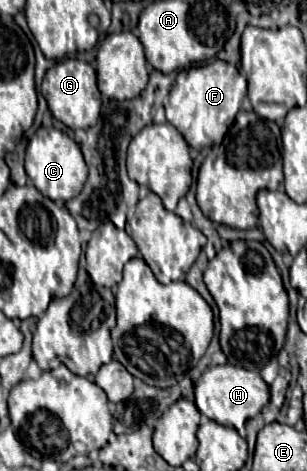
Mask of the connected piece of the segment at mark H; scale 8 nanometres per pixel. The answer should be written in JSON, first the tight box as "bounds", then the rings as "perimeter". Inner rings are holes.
{"bounds":[195,364,269,430],"perimeter":[[[221,364],[221,366],[211,366],[207,368],[201,378],[195,384],[195,404],[199,412],[213,422],[243,430],[245,422],[253,418],[255,414],[261,412],[261,408],[269,402],[269,386],[263,382],[259,372],[245,370],[241,366],[231,366],[231,364]]]}

